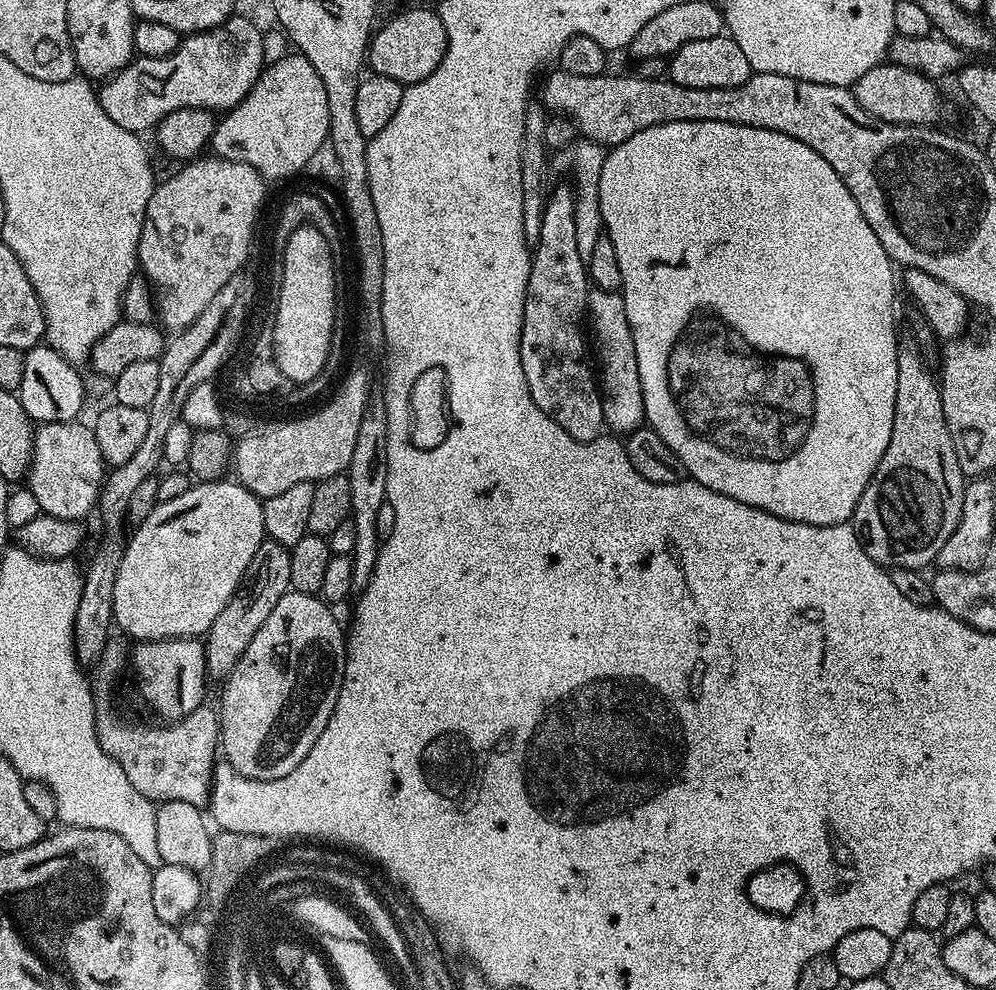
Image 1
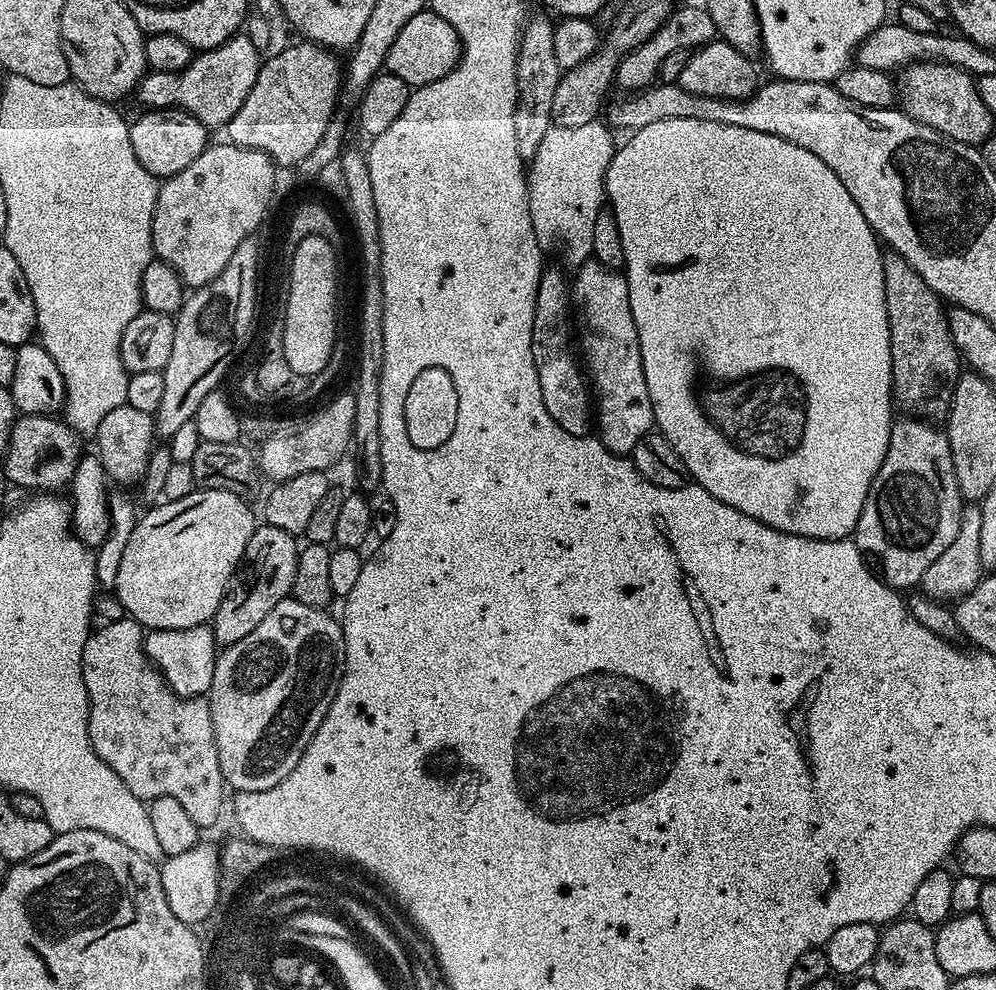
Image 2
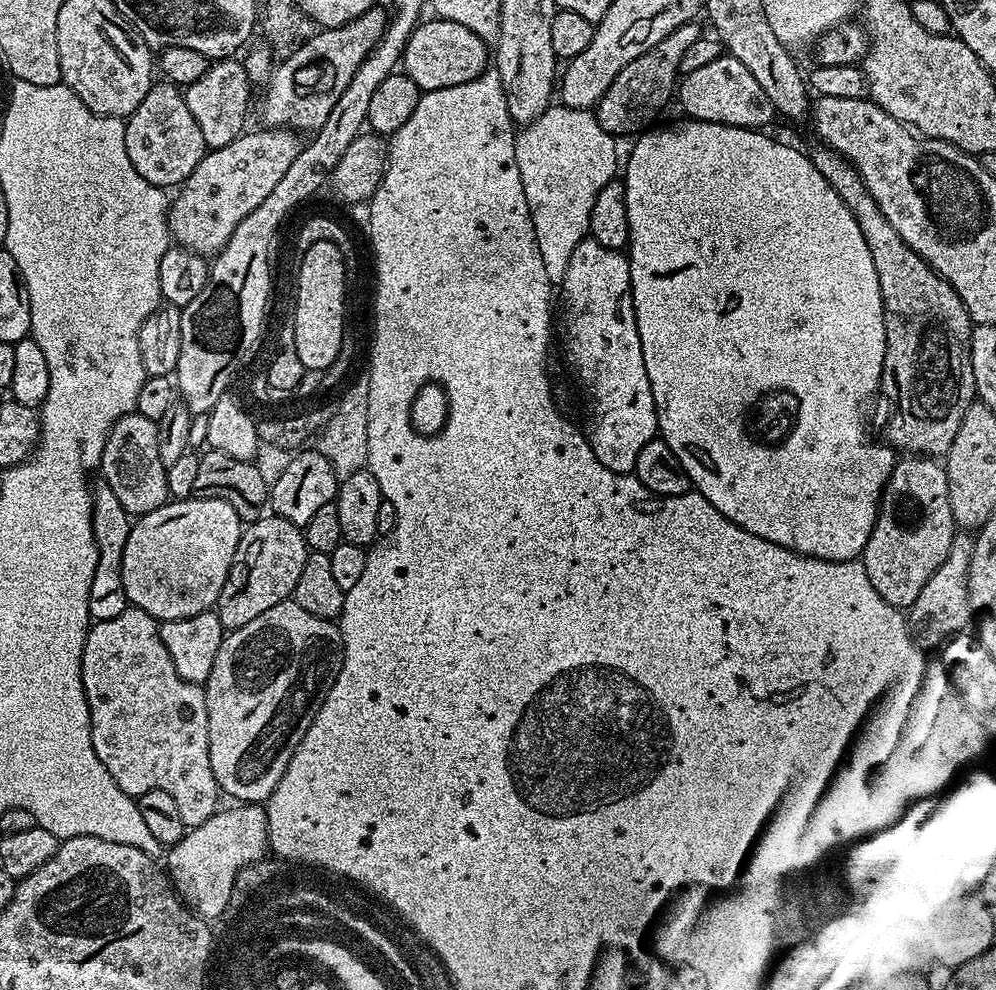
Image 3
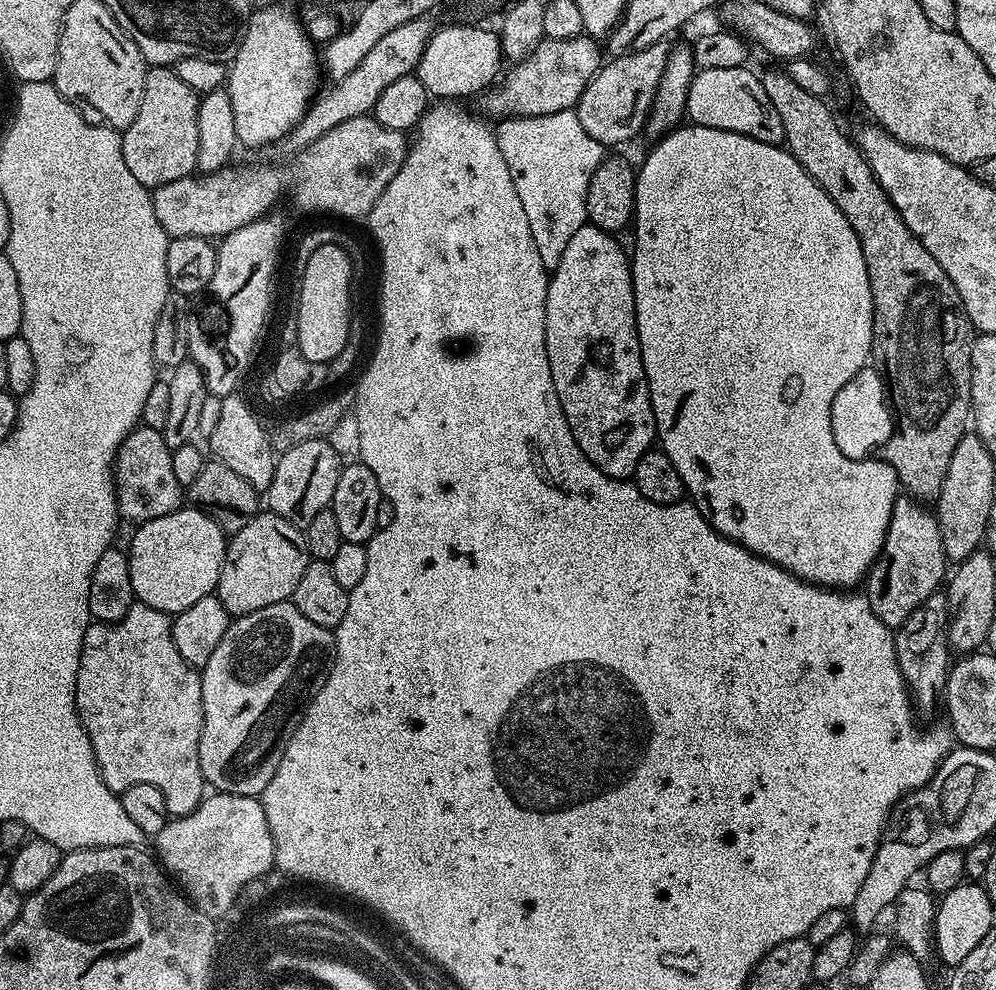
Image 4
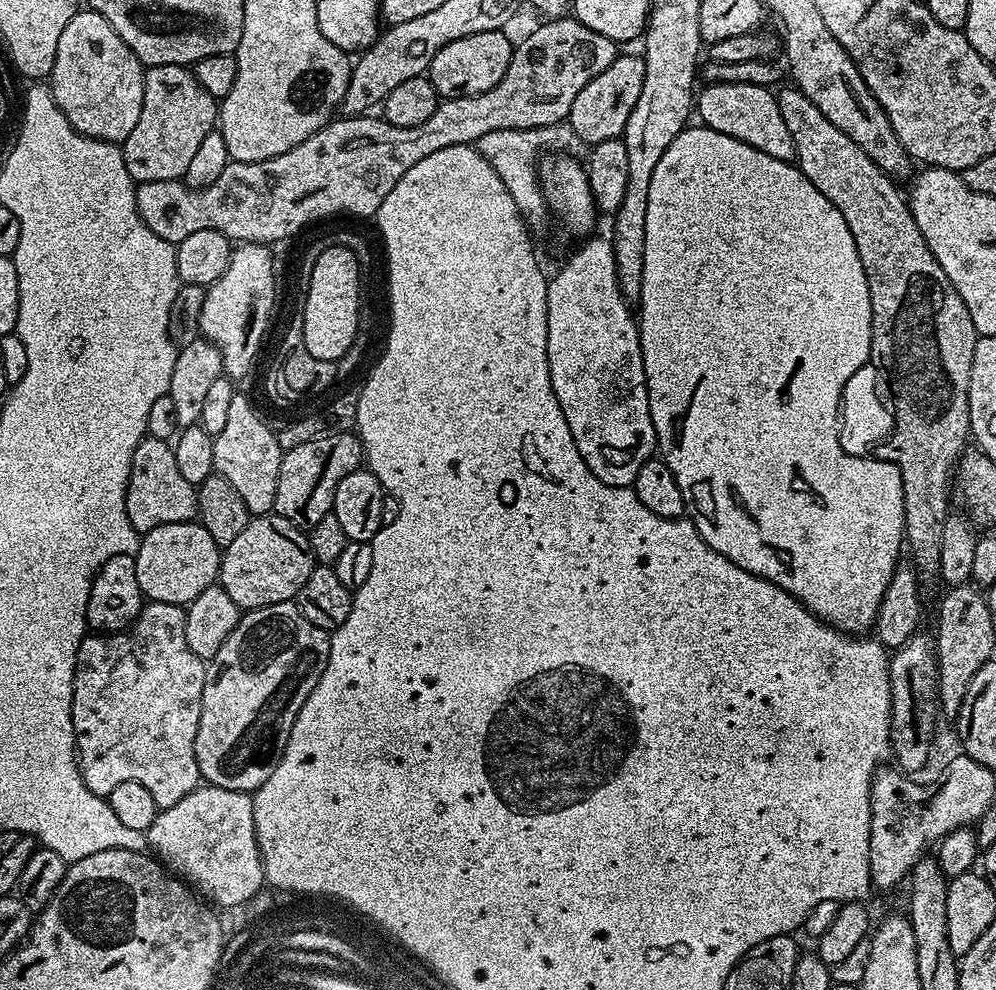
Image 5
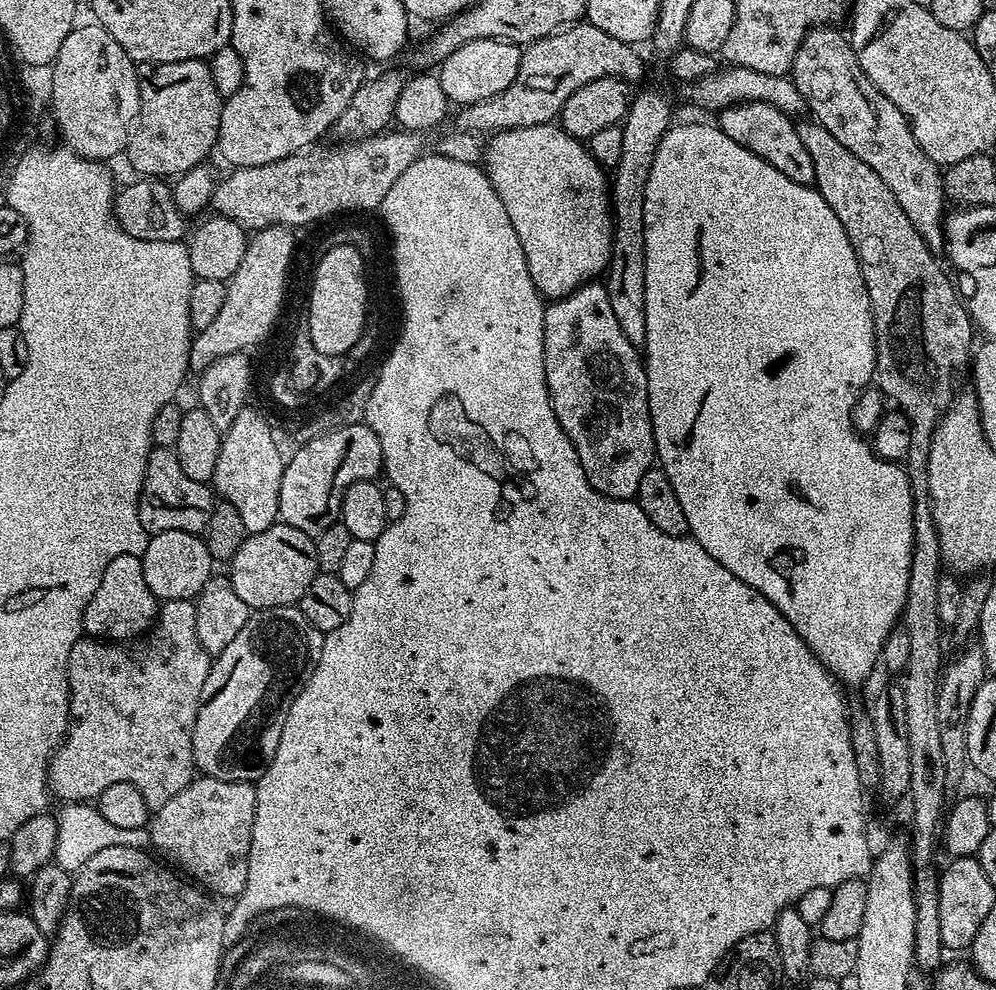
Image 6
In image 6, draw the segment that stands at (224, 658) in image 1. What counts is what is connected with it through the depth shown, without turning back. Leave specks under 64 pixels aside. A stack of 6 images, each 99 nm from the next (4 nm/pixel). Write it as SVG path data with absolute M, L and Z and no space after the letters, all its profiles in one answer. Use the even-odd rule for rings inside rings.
M283 522L271 524L266 530L245 535L242 546L238 546L236 553L230 561L232 569L226 572L229 582L238 593L238 598L246 602L250 610L261 608L290 608L299 605L302 594L310 587L310 582L320 572L318 558L316 557L316 541L313 537L306 535L302 530Z

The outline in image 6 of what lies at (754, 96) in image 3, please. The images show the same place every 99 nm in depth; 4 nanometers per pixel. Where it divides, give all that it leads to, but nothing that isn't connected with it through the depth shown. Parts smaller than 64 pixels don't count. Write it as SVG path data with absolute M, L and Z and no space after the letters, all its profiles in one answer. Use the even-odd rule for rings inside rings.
M766 102L731 104L729 108L721 108L718 113L718 126L726 138L734 138L738 146L746 146L746 150L770 162L774 170L782 170L782 174L786 174L786 178L791 178L793 182L815 185L814 158L810 158L810 150L802 146L796 125L797 121L791 115Z

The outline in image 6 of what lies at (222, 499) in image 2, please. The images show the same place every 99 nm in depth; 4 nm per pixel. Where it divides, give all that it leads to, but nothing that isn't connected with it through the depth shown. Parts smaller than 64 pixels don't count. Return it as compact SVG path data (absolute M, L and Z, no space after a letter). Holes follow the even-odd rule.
M171 528L148 537L148 545L142 557L142 574L146 574L146 586L156 595L157 601L192 600L214 575L214 561L204 545L203 535Z

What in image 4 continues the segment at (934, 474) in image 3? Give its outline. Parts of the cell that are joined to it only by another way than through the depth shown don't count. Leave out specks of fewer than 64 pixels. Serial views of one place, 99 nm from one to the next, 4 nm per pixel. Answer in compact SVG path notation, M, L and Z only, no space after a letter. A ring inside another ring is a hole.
M907 494L901 495L894 502L894 510L890 514L890 526L886 530L884 545L880 556L872 564L866 577L866 595L874 614L887 628L897 629L926 598L930 598L945 583L946 573L949 571L950 561L942 550L942 534L936 521L935 511L927 503L913 498Z

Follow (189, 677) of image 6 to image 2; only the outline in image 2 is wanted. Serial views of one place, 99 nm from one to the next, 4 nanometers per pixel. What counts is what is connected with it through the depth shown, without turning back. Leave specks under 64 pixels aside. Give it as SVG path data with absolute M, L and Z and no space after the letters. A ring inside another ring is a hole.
M131 618L109 620L99 626L100 629L97 627L89 635L82 650L82 678L88 691L88 733L98 758L102 758L102 762L106 762L106 766L130 786L138 799L151 802L163 796L175 798L186 814L194 818L197 828L207 830L214 827L220 820L220 811L226 808L226 785L218 766L214 722L210 718L207 699L174 694L146 654L145 629L138 621Z

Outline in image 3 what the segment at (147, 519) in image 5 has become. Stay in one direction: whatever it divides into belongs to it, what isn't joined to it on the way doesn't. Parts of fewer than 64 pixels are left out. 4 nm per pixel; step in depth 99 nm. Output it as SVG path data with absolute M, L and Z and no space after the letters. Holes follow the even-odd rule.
M131 412L118 422L112 424L110 434L106 438L106 446L100 455L98 472L101 472L103 483L114 490L118 502L128 511L129 517L139 518L150 514L150 510L158 510L158 506L167 504L168 470L162 466L162 458L158 458L158 423L146 418L140 412Z

